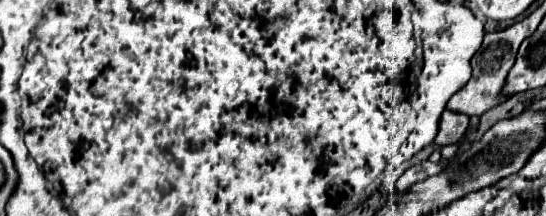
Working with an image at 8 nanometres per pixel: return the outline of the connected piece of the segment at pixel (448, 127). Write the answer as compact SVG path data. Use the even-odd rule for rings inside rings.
M444 110L442 118L440 118L440 130L438 130L438 138L434 140L436 146L446 146L446 144L454 144L460 140L460 136L466 132L468 128L468 116L466 114L458 114L452 110Z

